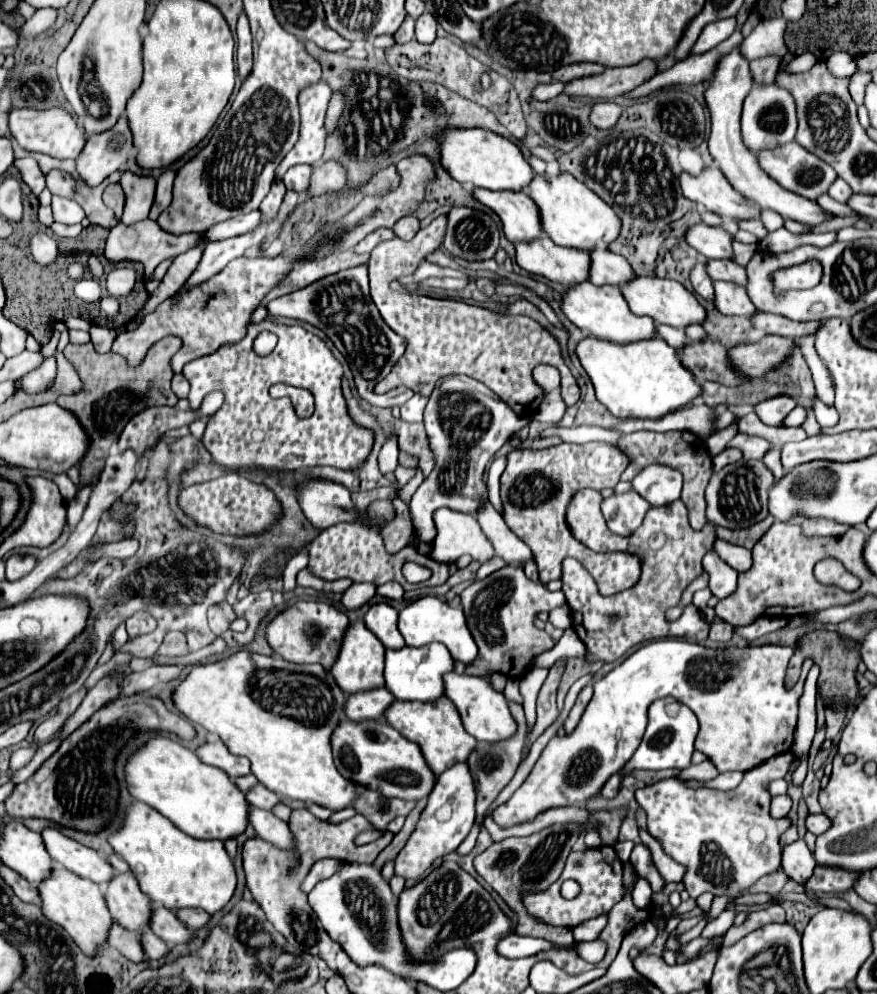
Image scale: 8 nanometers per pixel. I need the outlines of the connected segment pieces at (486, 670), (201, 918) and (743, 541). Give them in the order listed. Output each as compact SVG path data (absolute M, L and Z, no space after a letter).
M503 567L481 581L473 581L459 597L467 627L479 649L479 657L467 665L467 675L477 677L489 677L491 673L523 677L533 659L553 647L551 637L535 627L535 615L567 604L561 591L547 591L545 585L527 579L519 567Z
M177 909L175 915L189 929L199 929L199 927L203 927L209 921L209 913L205 913L203 909Z
M765 517L761 523L755 523L747 529L739 529L739 531L731 531L731 529L723 529L719 527L717 529L717 537L727 541L727 543L733 543L733 545L741 545L741 547L747 547L747 549L753 549L753 545L759 541L759 537L773 525L773 517Z

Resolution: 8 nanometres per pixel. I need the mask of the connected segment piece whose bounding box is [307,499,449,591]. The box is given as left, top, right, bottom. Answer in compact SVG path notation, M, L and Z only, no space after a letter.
M390 499L377 500L373 502L367 509L368 514L375 524L367 525L335 525L335 527L329 527L325 529L321 535L317 535L309 545L309 569L325 579L325 581L335 581L335 579L341 579L341 577L349 577L353 583L363 583L363 581L369 581L369 583L377 583L377 585L383 585L387 581L397 581L403 585L403 589L415 589L415 585L407 583L403 573L401 573L401 567L403 563L407 561L415 561L423 567L429 567L433 571L431 579L429 579L429 587L435 587L435 585L443 585L447 579L449 579L449 567L445 563L437 563L433 561L431 557L425 557L425 555L419 555L413 547L405 547L403 551L395 553L395 555L389 555L383 547L383 539L381 539L381 525L389 519L395 517L395 510L393 509Z

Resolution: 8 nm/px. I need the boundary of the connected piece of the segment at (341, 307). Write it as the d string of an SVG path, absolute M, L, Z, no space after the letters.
M365 265L325 277L323 281L317 281L305 289L273 299L267 303L267 307L269 307L269 315L273 317L293 317L319 327L333 341L333 345L339 347L341 355L347 359L355 375L355 385L359 395L367 399L371 405L395 407L395 405L403 405L409 399L409 395L395 395L393 399L393 395L373 393L373 387L387 377L391 367L405 353L407 341L389 329L389 325L381 319L377 307L373 305L369 295Z

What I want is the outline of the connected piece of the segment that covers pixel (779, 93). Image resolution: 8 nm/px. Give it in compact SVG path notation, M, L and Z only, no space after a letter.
M755 85L751 93L745 97L743 115L741 115L741 135L743 143L753 151L773 149L781 143L793 141L797 131L797 113L795 113L795 99L789 95L787 89L771 85Z

